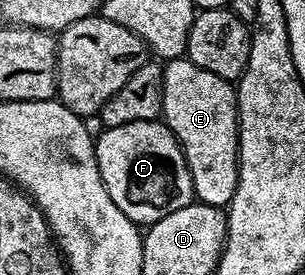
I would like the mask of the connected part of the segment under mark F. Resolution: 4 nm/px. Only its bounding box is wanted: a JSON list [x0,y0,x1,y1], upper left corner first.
[94,120,195,227]

